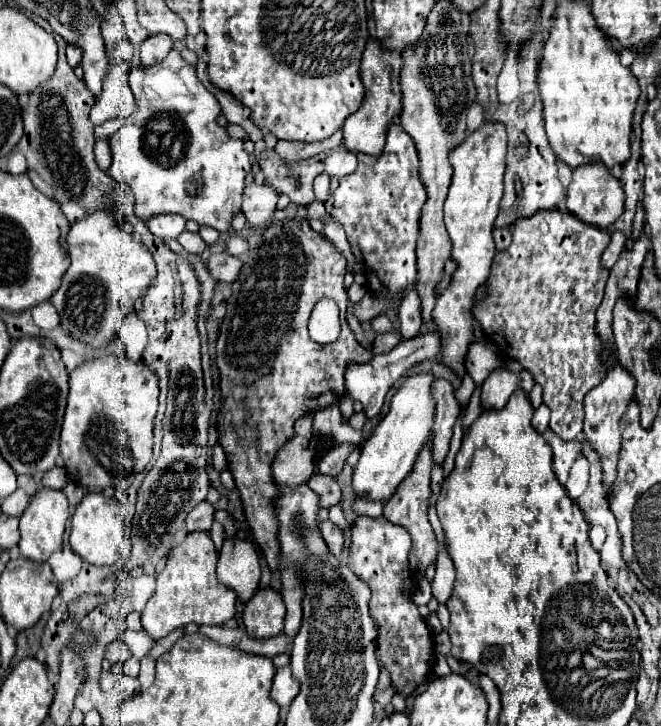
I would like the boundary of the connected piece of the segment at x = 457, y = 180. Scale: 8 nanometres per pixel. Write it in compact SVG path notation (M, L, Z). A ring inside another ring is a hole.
M483 121L475 131L465 133L465 141L461 141L461 145L457 145L453 153L449 153L453 181L445 201L445 225L453 241L451 257L459 263L459 267L451 277L449 289L445 289L437 299L437 305L433 309L433 321L437 323L437 329L443 337L441 349L443 361L447 367L457 371L459 377L465 375L463 355L467 351L467 345L473 341L471 299L475 289L481 283L485 283L485 277L489 277L491 263L497 253L491 231L503 195L505 155L507 155L505 125L497 125L495 121Z

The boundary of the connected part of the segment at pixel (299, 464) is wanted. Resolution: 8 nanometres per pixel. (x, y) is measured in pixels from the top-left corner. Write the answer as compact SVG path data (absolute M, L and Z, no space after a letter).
M305 413L295 423L293 441L289 441L285 447L277 451L275 461L271 465L273 479L277 483L295 487L301 481L307 481L315 473L317 453L313 453L315 441L311 437L311 421L313 413Z

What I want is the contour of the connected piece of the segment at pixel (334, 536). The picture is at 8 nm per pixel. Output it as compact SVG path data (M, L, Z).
M323 521L321 523L321 533L323 533L323 539L325 539L327 547L331 549L331 553L333 555L341 555L343 543L345 543L345 533L331 521Z

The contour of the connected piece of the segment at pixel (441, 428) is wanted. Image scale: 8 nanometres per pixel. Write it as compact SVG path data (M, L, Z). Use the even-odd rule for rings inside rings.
M435 379L431 385L431 393L435 399L435 415L433 415L433 461L443 463L449 441L453 433L453 425L459 417L459 403L455 399L455 389L447 379Z

